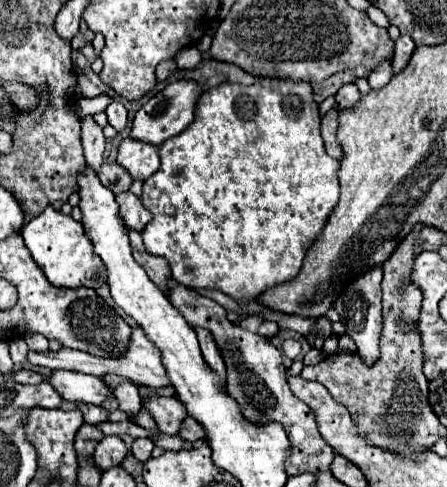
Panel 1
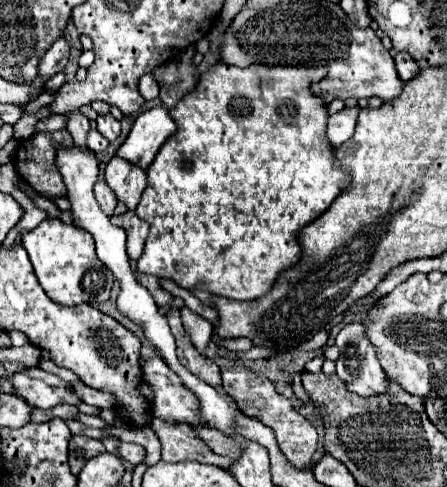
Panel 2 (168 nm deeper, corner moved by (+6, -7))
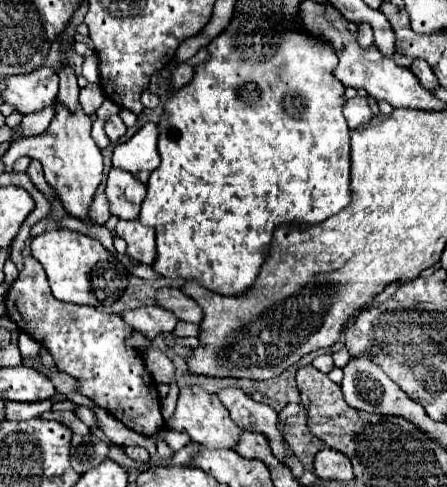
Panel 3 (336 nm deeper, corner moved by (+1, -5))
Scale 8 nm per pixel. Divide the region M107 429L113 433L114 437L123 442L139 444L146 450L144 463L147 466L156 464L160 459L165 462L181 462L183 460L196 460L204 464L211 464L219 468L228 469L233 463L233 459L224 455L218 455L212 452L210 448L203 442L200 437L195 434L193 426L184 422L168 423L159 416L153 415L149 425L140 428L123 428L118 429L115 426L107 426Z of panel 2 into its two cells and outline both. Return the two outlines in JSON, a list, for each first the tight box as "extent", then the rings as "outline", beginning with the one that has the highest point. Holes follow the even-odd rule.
[{"extent":[149,415,233,469],"outline":[[[153,415],[149,425],[156,433],[161,445],[161,459],[165,462],[196,460],[219,468],[228,469],[233,459],[212,452],[200,437],[195,434],[193,426],[184,422],[168,423]]]},{"extent":[107,425,161,466],"outline":[[[150,425],[140,428],[118,429],[115,426],[107,426],[107,429],[113,433],[114,437],[123,442],[139,444],[146,450],[144,463],[147,466],[156,464],[161,459],[161,445],[156,433]]]}]

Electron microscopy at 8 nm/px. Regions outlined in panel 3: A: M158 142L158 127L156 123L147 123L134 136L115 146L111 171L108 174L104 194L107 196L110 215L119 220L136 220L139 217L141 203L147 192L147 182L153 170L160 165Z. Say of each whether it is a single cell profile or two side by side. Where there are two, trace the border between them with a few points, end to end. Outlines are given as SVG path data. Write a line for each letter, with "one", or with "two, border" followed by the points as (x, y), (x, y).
A: two, border (113, 168), (117, 167), (132, 173), (145, 185)

